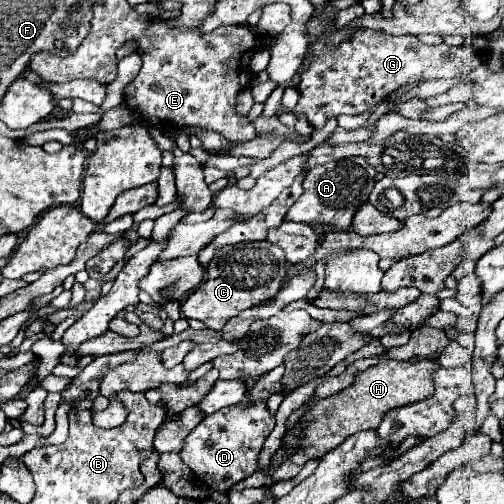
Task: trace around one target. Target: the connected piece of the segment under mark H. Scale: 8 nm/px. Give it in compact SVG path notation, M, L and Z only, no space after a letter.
M382 361L376 367L370 367L362 373L356 375L356 383L346 387L344 391L330 395L326 399L316 399L310 405L310 411L296 423L294 429L290 429L284 435L286 443L292 443L292 435L298 431L304 433L304 447L298 449L294 455L288 457L288 461L282 463L282 467L278 469L282 477L280 479L292 479L300 473L300 469L312 461L312 459L322 459L328 451L332 451L334 447L338 447L344 439L348 439L350 435L358 433L358 431L368 431L368 429L376 429L384 417L384 413L388 413L394 407L402 407L414 401L422 401L426 397L430 397L434 393L434 383L432 383L432 371L436 369L436 361L418 361L418 363L410 363L410 361Z

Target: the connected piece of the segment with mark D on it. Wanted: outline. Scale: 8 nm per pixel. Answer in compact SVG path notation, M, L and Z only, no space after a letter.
M238 403L220 409L212 415L206 415L184 439L180 457L192 469L192 473L196 473L196 477L202 479L202 483L224 493L258 470L258 454L266 439L266 431L272 429L274 417L266 413L264 403L256 403L250 407L246 403Z

